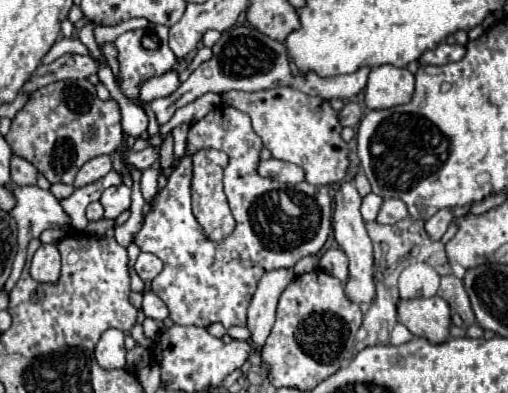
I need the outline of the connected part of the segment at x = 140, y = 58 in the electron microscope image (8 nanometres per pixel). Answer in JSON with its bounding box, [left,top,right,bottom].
[115,25,177,101]

